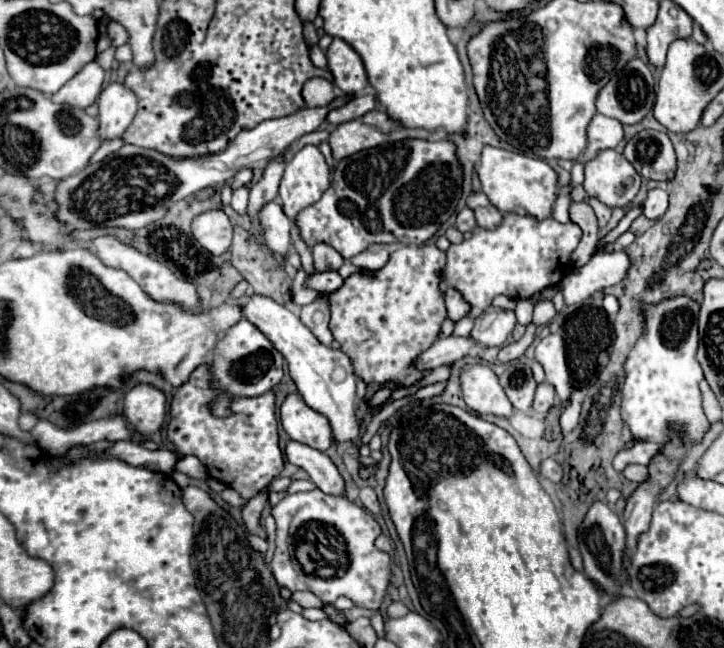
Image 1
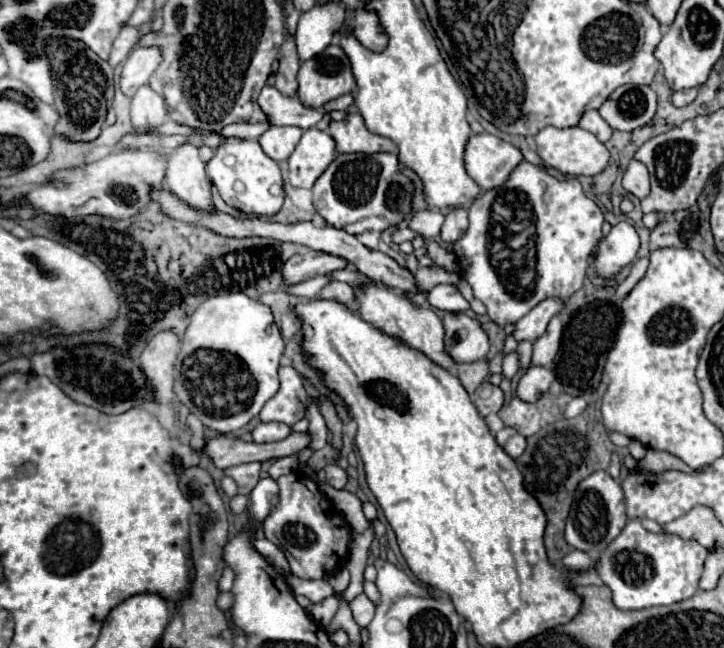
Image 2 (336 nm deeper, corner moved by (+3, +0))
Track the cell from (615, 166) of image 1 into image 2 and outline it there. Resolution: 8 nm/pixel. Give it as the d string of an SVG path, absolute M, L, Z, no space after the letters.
M546 126L544 130L540 130L538 136L534 136L534 140L540 146L538 154L542 156L542 160L566 176L596 176L596 174L604 172L604 168L608 166L608 160L610 160L608 148L594 134L590 134L578 126L564 128L564 130Z

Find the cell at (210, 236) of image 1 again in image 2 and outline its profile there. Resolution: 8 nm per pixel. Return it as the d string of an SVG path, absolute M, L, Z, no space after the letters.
M184 144L170 154L166 186L188 208L208 214L216 212L212 204L212 182L206 174L206 164L198 156L198 148Z

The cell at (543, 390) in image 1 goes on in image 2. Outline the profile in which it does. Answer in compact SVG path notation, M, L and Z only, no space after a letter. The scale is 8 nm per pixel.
M530 366L518 382L516 396L522 402L536 402L542 394L548 392L552 382L554 382L554 372L552 370L542 368L542 366Z

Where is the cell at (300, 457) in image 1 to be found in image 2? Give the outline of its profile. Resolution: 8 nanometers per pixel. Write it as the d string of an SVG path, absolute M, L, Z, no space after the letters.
M260 422L252 430L254 442L278 442L278 440L284 440L288 434L290 434L290 428L286 424L280 424L280 422L270 422L270 424Z

